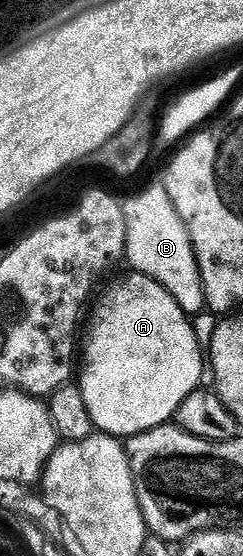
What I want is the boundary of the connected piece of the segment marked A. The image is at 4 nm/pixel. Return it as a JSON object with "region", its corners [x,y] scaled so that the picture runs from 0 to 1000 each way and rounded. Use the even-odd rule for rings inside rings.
{"region":[[[531,487],[527,496],[510,496],[498,504],[477,504],[428,527],[412,532],[412,541],[395,549],[383,545],[370,554],[370,568],[379,561],[379,577],[362,583],[362,621],[342,621],[337,647],[346,640],[346,664],[325,664],[321,689],[337,701],[337,716],[354,716],[354,730],[370,736],[370,752],[387,759],[387,766],[416,779],[481,788],[523,788],[564,784],[601,773],[634,773],[663,770],[667,764],[695,761],[720,750],[733,730],[749,730],[749,723],[765,723],[765,716],[786,705],[802,705],[827,696],[823,683],[848,676],[848,633],[823,628],[823,612],[807,606],[807,597],[790,592],[794,577],[770,561],[753,561],[733,550],[733,543],[716,543],[716,536],[700,536],[700,529],[683,529],[683,522],[667,514],[650,514],[650,507],[621,504],[613,496],[593,496],[580,489]]]}

